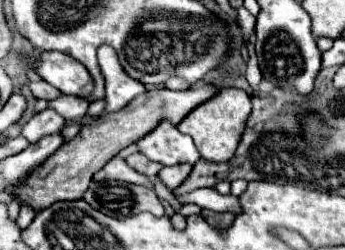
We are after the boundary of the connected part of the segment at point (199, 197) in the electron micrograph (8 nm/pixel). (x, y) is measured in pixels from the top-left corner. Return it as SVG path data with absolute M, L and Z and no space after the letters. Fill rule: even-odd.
M198 188L186 196L180 198L182 204L188 204L188 202L196 202L200 208L206 208L206 210L214 210L214 212L234 212L238 214L240 212L240 204L238 204L238 198L236 196L222 196L216 188Z

